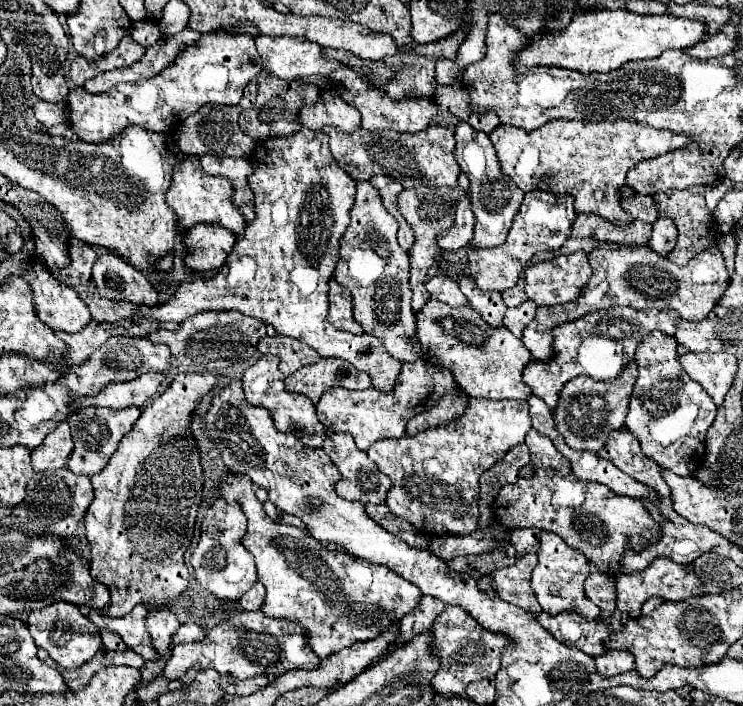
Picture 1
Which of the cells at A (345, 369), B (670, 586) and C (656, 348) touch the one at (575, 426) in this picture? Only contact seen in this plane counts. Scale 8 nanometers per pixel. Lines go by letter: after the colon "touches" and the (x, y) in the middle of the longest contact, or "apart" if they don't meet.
A: apart
B: apart
C: touches (631, 392)

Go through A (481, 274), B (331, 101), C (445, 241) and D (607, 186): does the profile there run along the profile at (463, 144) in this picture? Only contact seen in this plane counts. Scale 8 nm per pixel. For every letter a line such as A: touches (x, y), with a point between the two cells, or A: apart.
A: touches (507, 233)
B: apart
C: touches (474, 216)
D: touches (501, 167)

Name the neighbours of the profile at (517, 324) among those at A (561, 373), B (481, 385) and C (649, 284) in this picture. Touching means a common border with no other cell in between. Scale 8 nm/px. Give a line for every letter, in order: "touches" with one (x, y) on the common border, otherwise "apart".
A: apart
B: touches (512, 332)
C: touches (528, 322)

